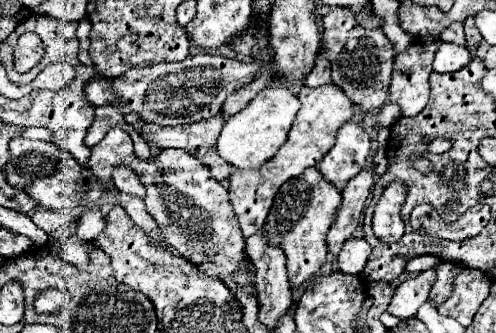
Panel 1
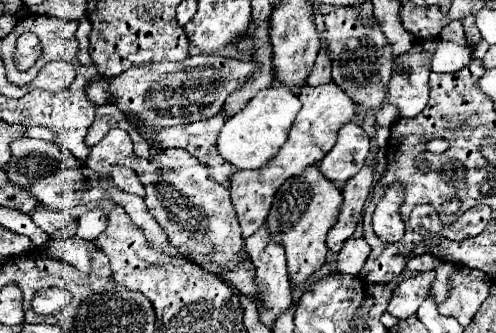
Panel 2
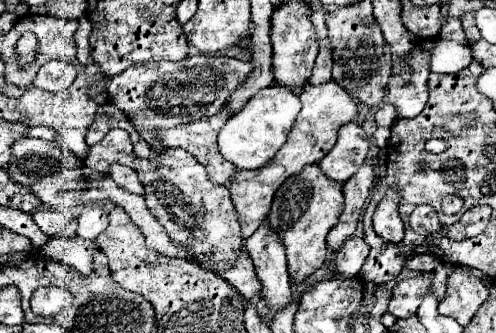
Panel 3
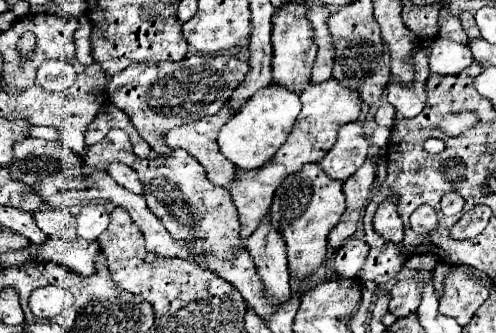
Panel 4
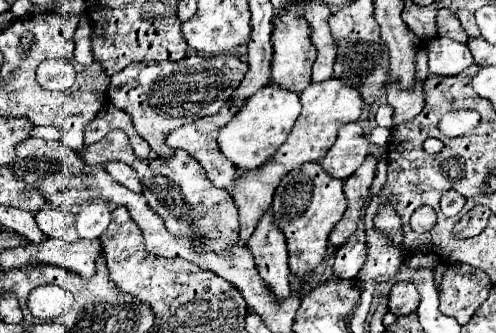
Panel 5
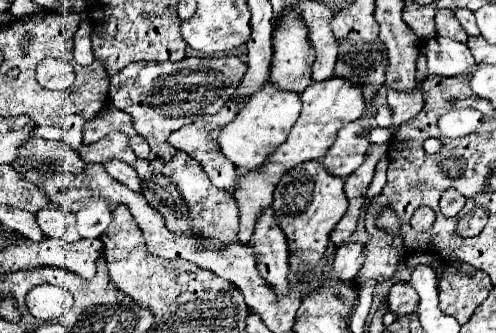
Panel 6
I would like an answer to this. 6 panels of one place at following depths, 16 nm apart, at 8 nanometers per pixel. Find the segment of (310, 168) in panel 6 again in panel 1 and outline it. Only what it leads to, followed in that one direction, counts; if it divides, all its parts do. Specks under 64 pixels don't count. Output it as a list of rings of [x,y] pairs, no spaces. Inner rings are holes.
[[[316,168],[304,170],[302,176],[292,178],[278,190],[264,230],[268,244],[280,246],[286,254],[288,280],[292,284],[292,290],[298,290],[304,284],[304,280],[308,280],[324,266],[328,254],[326,234],[336,218],[336,210],[340,204],[342,204],[340,190],[326,182]]]

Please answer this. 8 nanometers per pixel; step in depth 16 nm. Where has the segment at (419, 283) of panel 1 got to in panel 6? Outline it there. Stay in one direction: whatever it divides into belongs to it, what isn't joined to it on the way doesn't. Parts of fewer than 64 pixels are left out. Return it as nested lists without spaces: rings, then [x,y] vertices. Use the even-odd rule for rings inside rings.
[[[396,282],[390,288],[388,294],[388,306],[390,312],[394,312],[396,316],[404,316],[404,314],[412,314],[418,308],[418,292],[412,288],[410,282]]]

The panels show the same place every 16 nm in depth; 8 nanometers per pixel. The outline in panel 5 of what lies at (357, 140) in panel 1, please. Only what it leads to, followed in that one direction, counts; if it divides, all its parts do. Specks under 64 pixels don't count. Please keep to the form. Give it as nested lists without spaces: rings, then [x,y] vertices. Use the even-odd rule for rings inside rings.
[[[344,124],[338,130],[336,144],[328,150],[324,160],[320,162],[332,178],[346,180],[352,176],[368,156],[368,136],[364,134],[360,124]]]

